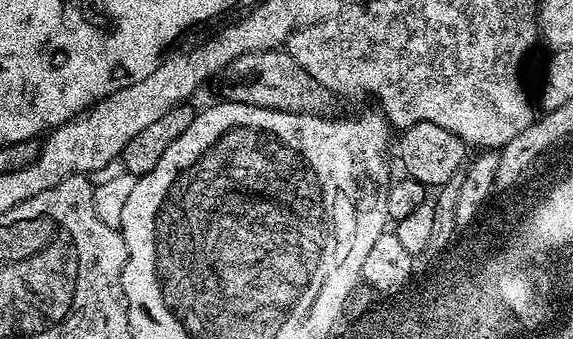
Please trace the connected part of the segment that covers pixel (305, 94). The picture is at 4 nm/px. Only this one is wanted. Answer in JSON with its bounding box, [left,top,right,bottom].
[220,48,335,115]

